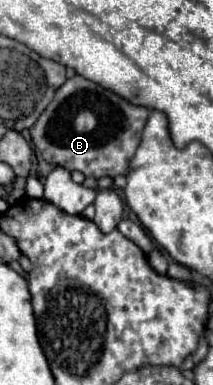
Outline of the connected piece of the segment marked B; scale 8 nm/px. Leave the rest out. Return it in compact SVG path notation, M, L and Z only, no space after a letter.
M74 75L56 91L52 103L32 127L32 141L48 163L64 167L66 171L80 171L94 179L106 175L118 177L128 171L148 115L150 109L132 105L114 91Z

